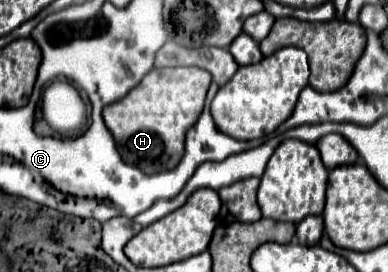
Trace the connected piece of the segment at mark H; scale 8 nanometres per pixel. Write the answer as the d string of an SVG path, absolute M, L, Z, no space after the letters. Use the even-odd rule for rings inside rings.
M154 68L122 100L102 112L124 162L146 174L172 170L184 156L186 130L198 120L212 78L202 68Z

